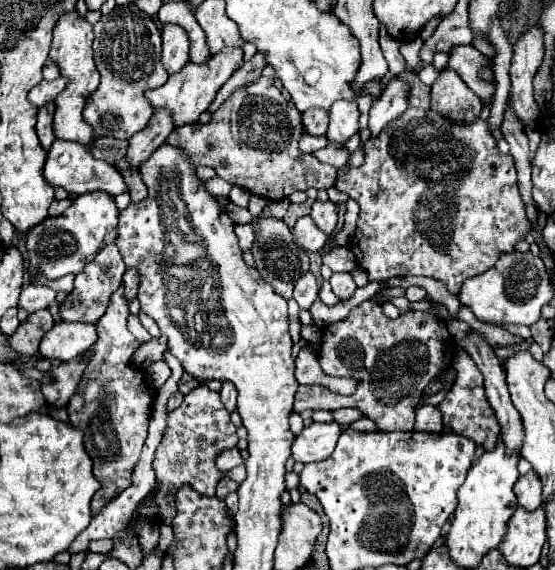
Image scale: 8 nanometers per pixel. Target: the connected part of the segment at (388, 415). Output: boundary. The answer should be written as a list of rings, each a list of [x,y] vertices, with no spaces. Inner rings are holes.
[[[369,299],[351,309],[345,319],[323,329],[317,353],[325,373],[359,379],[357,391],[343,397],[319,385],[299,387],[293,411],[335,411],[341,407],[355,407],[365,417],[373,419],[379,431],[413,431],[415,407],[421,401],[423,389],[451,363],[453,351],[455,345],[443,319],[429,311],[407,311],[397,319],[387,319],[381,303]]]

